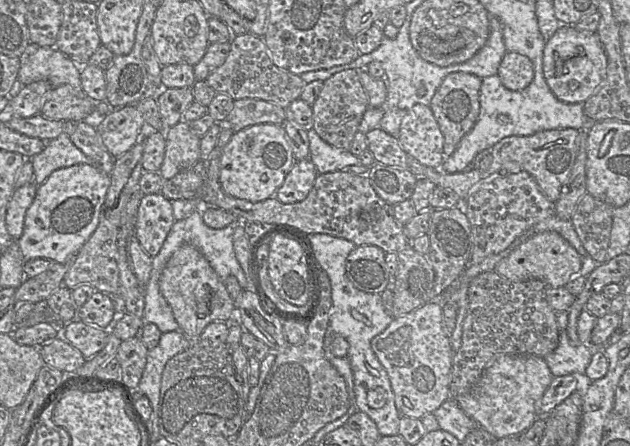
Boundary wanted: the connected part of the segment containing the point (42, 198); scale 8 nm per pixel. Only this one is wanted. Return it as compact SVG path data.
M76 164L55 170L44 183L38 185L36 196L25 216L24 232L17 240L25 261L45 258L64 263L87 242L97 228L101 208L111 182L110 174L88 164Z

